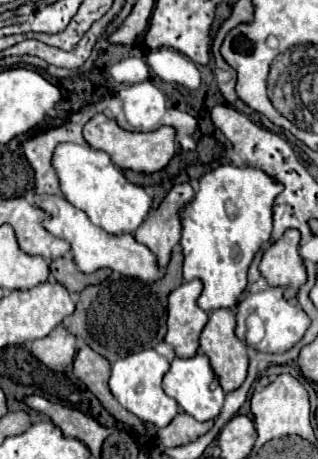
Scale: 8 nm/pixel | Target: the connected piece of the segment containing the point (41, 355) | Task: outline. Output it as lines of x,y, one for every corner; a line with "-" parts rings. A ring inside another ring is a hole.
58,325
50,335
34,341
32,355
48,369
70,365
76,355
76,337
66,331
64,325

